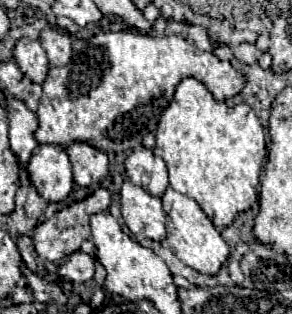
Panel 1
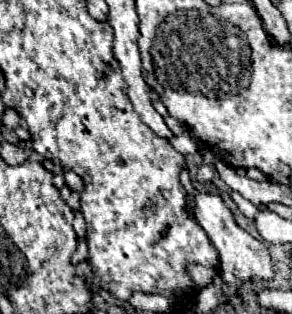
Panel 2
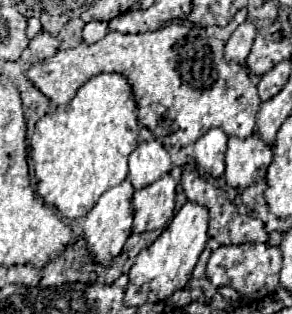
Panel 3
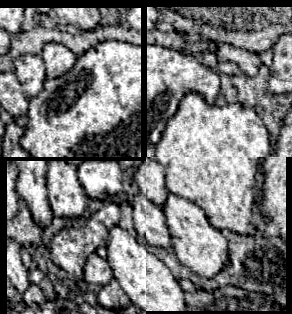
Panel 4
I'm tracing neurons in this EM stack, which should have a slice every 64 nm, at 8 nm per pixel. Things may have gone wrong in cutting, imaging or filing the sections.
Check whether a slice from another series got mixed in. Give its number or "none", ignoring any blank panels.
2

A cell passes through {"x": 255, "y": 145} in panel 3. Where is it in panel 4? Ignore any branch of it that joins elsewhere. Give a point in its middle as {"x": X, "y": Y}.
{"x": 68, "y": 199}

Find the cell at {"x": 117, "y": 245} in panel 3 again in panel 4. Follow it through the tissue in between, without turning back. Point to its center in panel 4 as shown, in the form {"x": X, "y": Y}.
{"x": 204, "y": 250}

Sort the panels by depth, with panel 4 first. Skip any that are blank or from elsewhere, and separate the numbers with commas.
4, 1, 3

